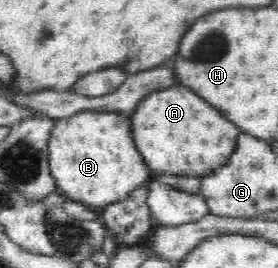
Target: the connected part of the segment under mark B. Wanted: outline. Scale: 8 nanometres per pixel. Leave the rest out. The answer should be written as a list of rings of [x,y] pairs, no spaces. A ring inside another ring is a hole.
[[[90,109],[80,111],[67,118],[56,119],[48,143],[48,161],[57,185],[56,189],[74,202],[82,202],[95,210],[99,210],[124,199],[131,191],[145,187],[153,178],[153,175],[148,173],[148,167],[146,167],[142,155],[138,153],[134,139],[132,139],[132,133],[131,116],[114,111]]]

